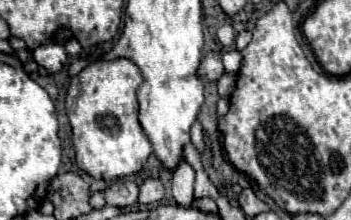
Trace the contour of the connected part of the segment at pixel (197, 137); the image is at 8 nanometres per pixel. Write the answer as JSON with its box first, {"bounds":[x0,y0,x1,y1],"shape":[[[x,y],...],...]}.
{"bounds":[191,121,205,153],"shape":[[[197,121],[197,123],[193,125],[193,129],[191,129],[191,143],[193,143],[193,147],[195,147],[199,153],[205,151],[205,135],[203,135],[203,127],[201,127],[199,121]]]}

